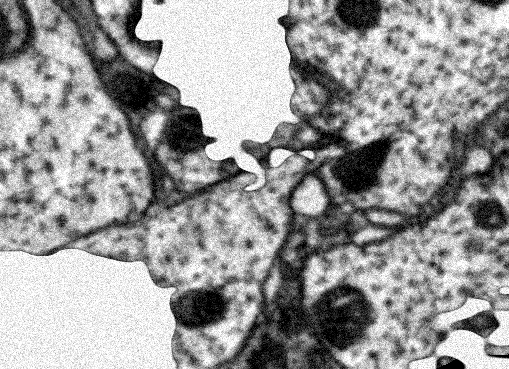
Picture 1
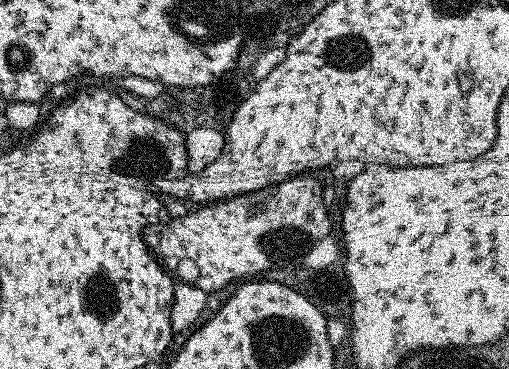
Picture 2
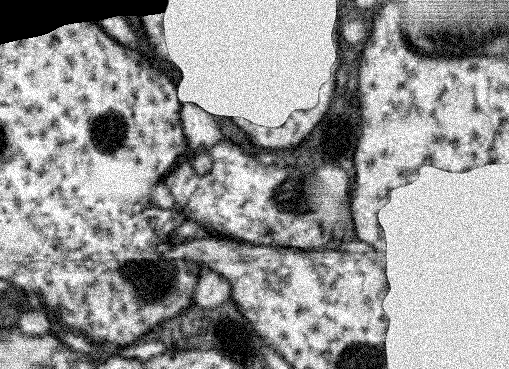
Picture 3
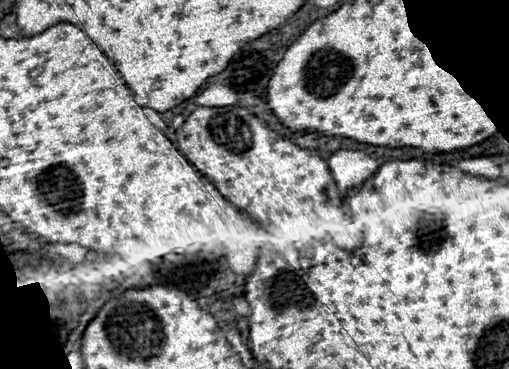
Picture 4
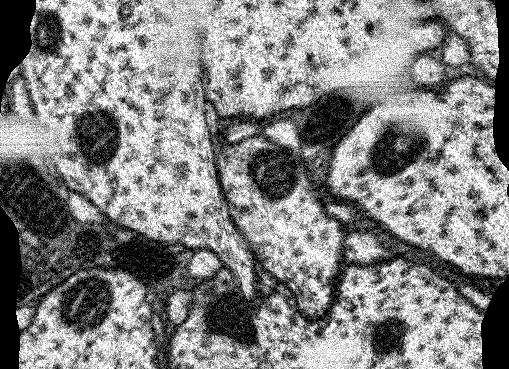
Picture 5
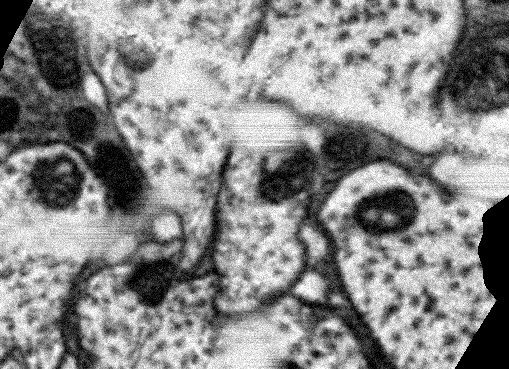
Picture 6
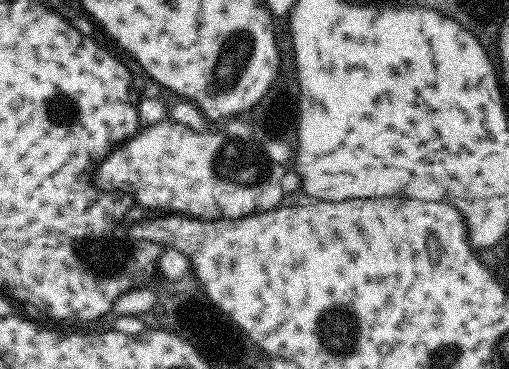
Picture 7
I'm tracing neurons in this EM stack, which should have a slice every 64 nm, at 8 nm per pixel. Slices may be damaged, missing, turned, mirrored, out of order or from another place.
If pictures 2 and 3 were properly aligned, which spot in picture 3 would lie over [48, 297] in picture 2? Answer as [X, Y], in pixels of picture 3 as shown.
[49, 132]

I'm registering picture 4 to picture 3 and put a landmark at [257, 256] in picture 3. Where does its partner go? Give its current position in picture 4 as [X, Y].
[218, 207]

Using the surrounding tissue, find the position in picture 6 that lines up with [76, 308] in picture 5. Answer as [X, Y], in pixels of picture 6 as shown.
[45, 177]

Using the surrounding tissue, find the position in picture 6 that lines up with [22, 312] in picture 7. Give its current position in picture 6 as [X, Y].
[72, 340]

